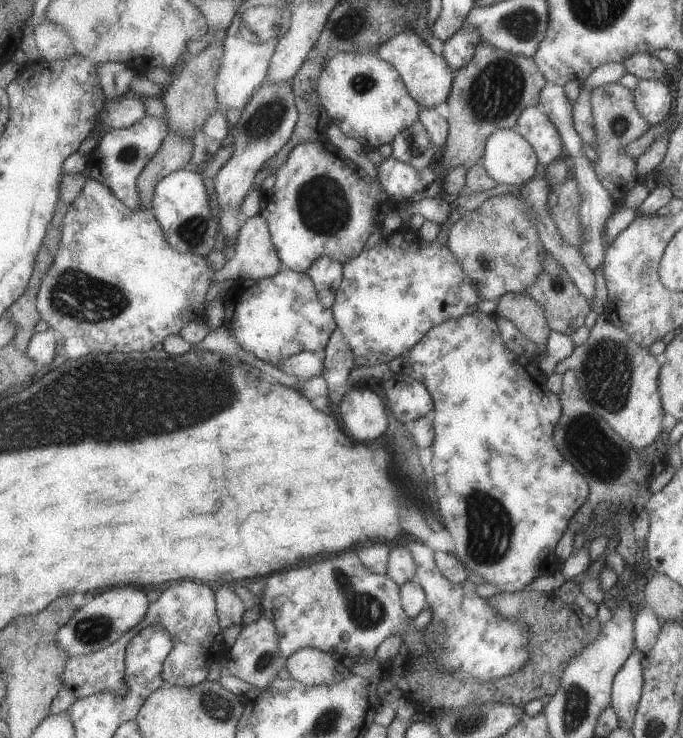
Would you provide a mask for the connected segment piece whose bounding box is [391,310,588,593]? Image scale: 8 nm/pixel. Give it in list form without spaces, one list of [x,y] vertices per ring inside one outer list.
[[[479,310],[473,314],[449,319],[440,325],[429,328],[425,336],[417,342],[409,354],[391,362],[393,370],[399,372],[399,366],[405,362],[405,368],[413,368],[413,378],[423,383],[431,395],[434,408],[432,416],[432,468],[434,471],[434,494],[437,499],[436,510],[442,526],[450,534],[454,542],[453,554],[463,563],[468,572],[479,574],[487,583],[498,586],[503,593],[514,593],[526,589],[526,586],[539,576],[553,574],[556,569],[554,548],[563,533],[567,530],[569,518],[588,497],[586,478],[579,474],[568,460],[563,460],[561,454],[555,450],[554,440],[551,438],[554,426],[561,416],[560,400],[545,385],[545,376],[539,371],[537,363],[523,354],[511,352],[501,340],[500,332],[494,314]]]

